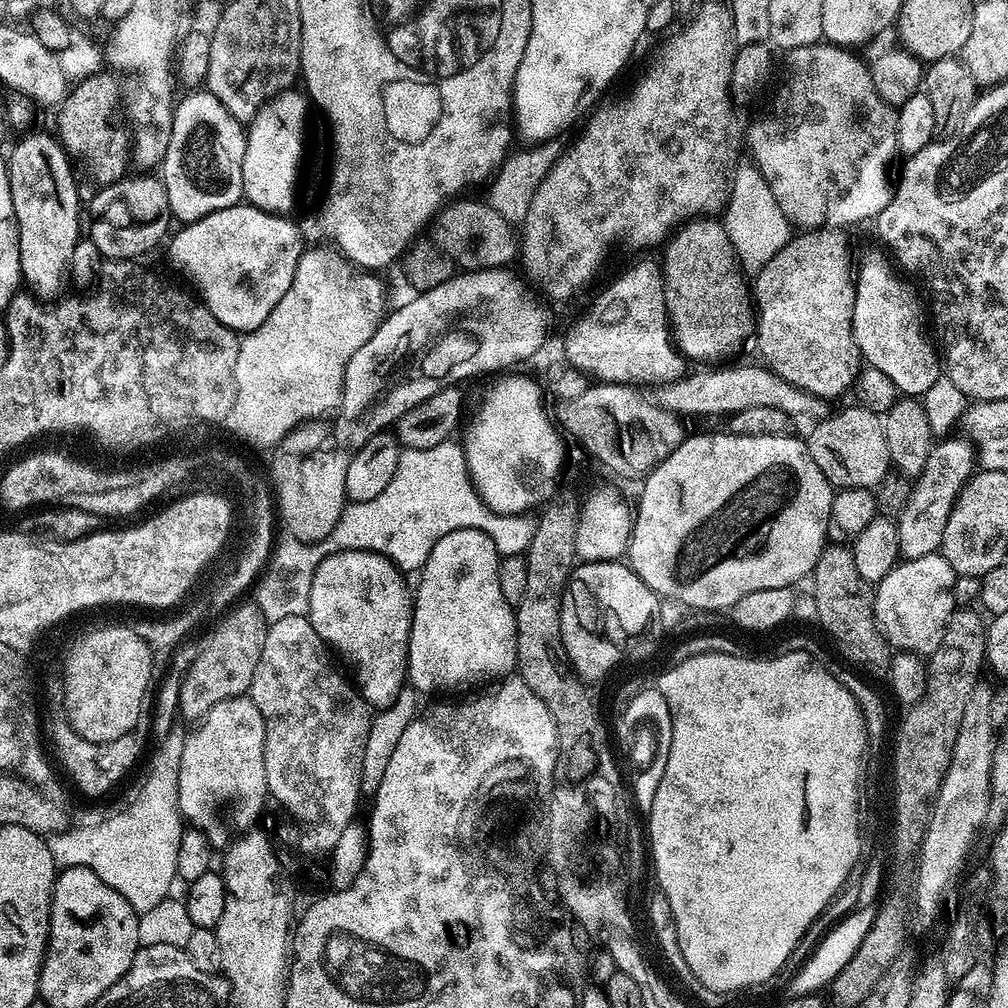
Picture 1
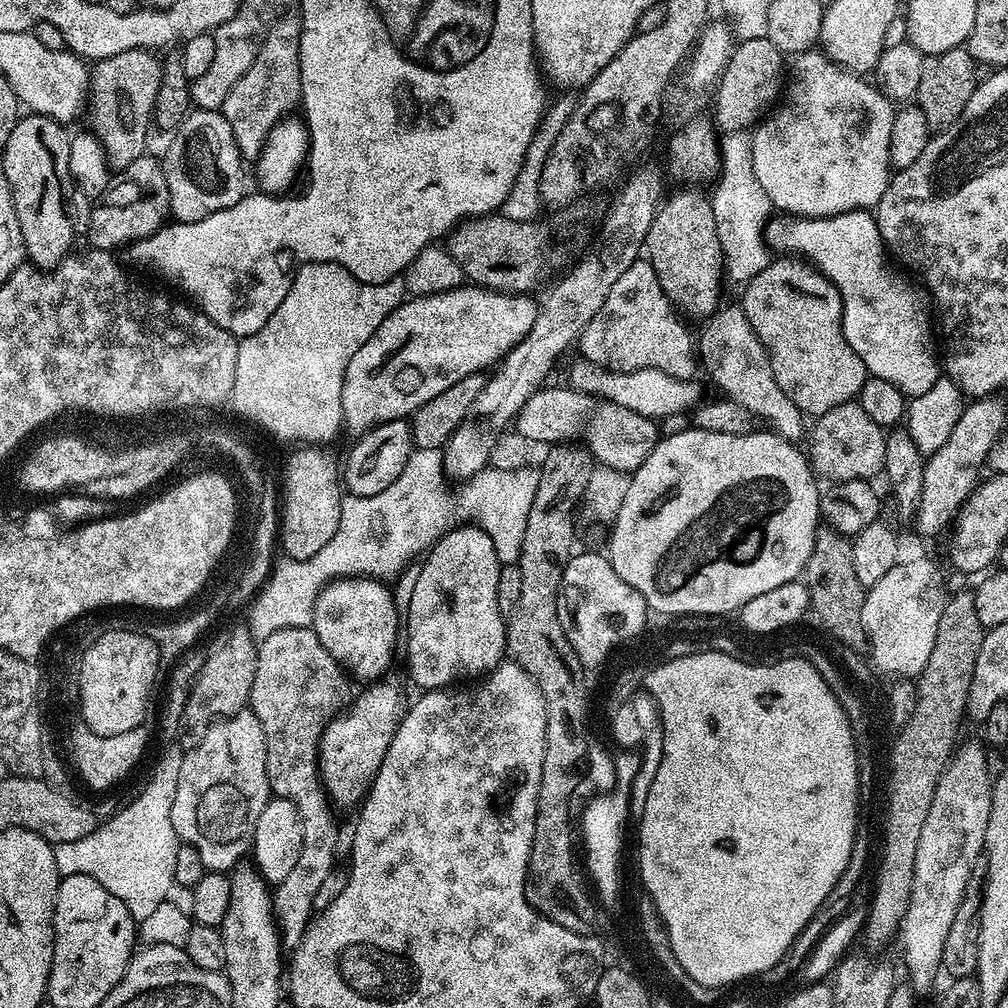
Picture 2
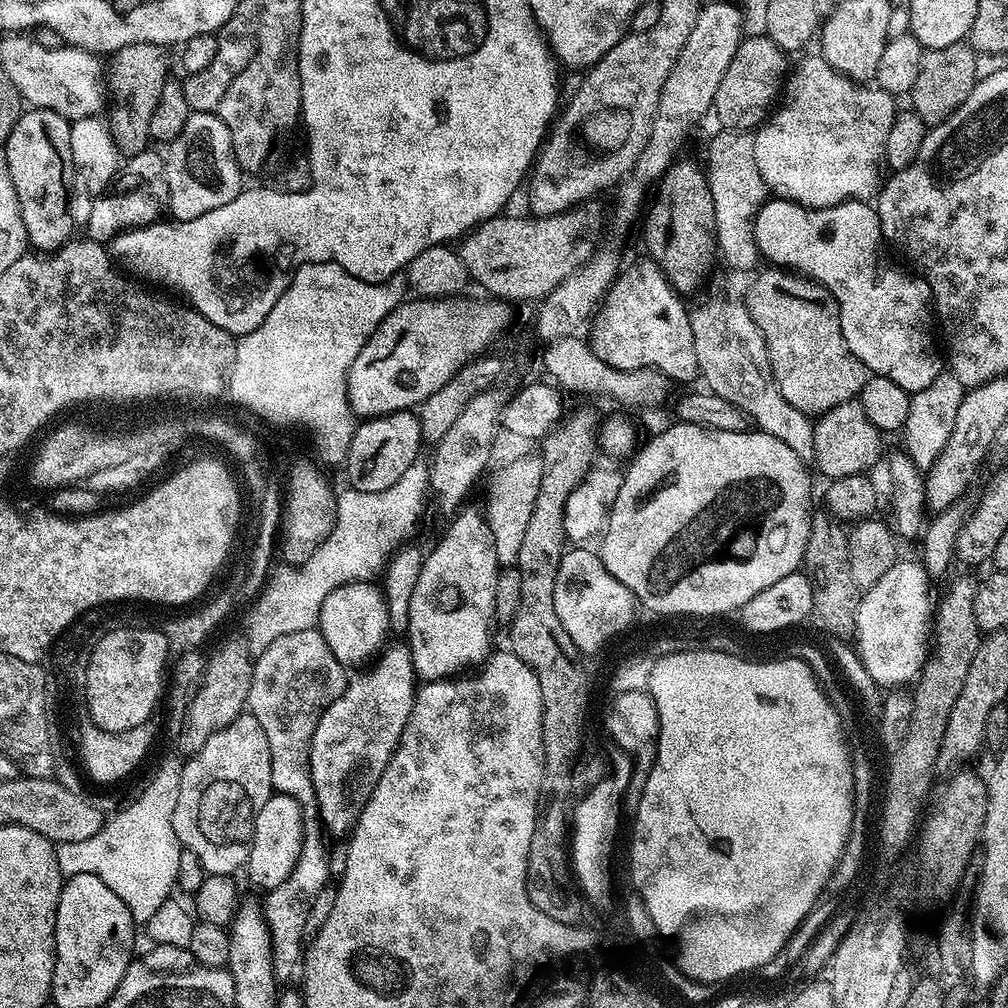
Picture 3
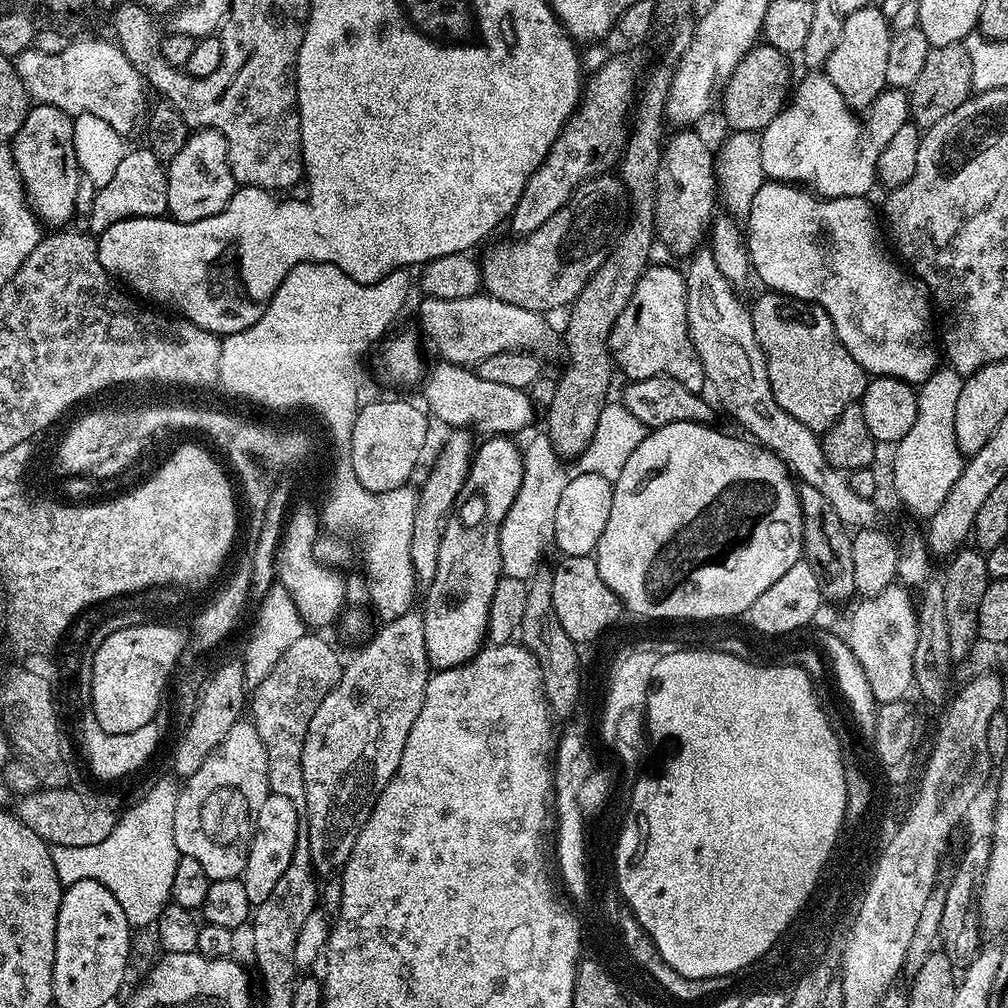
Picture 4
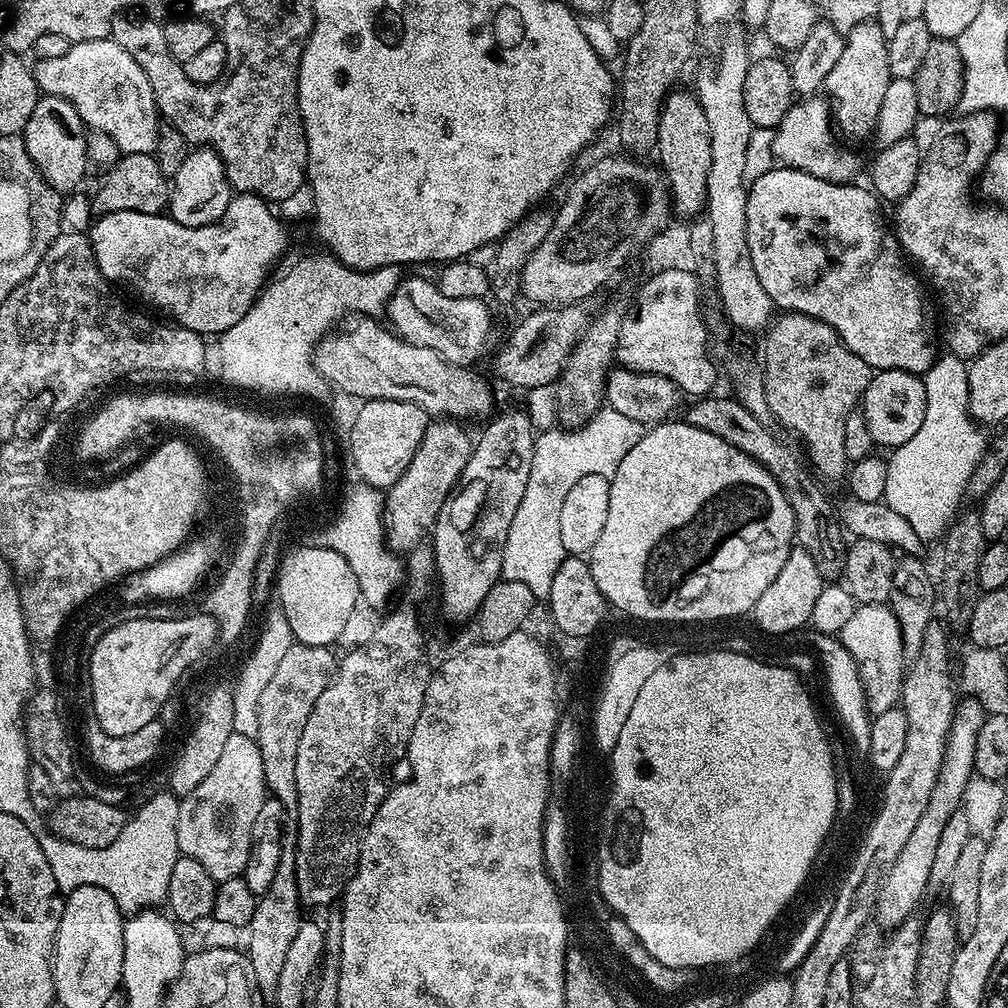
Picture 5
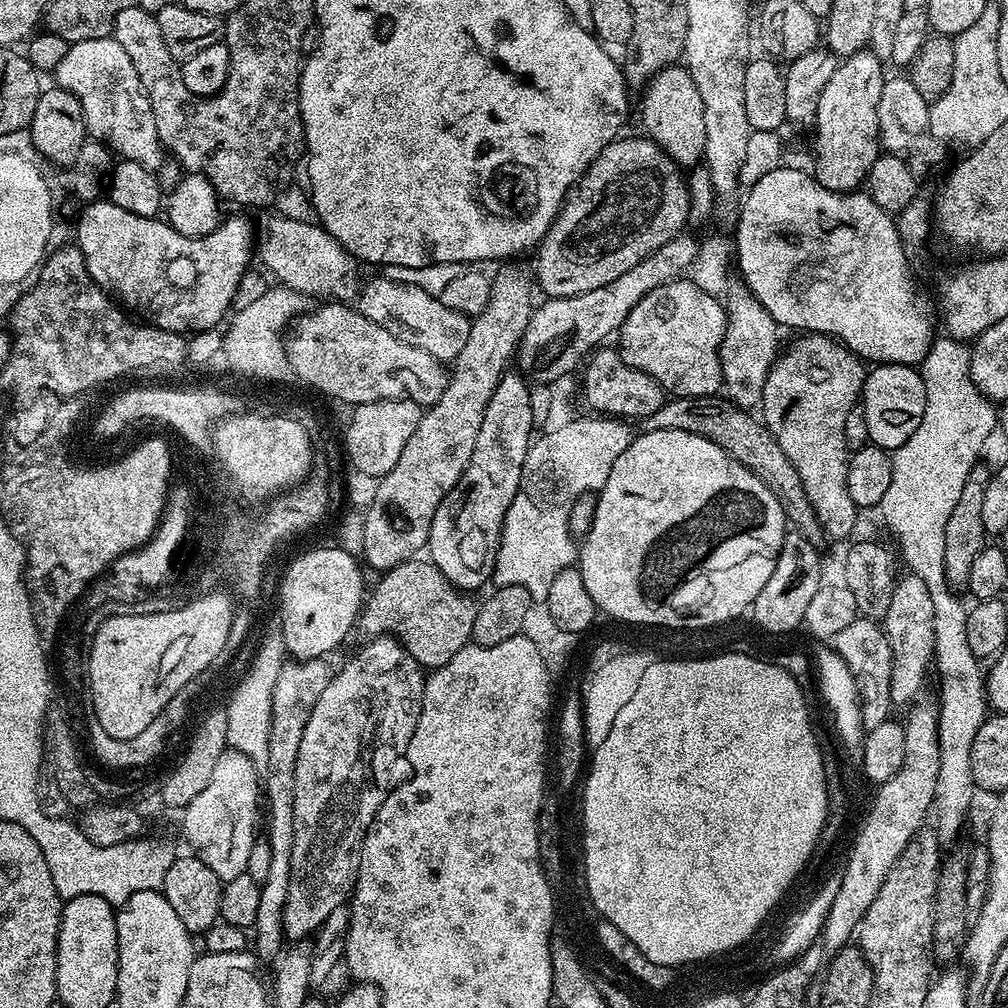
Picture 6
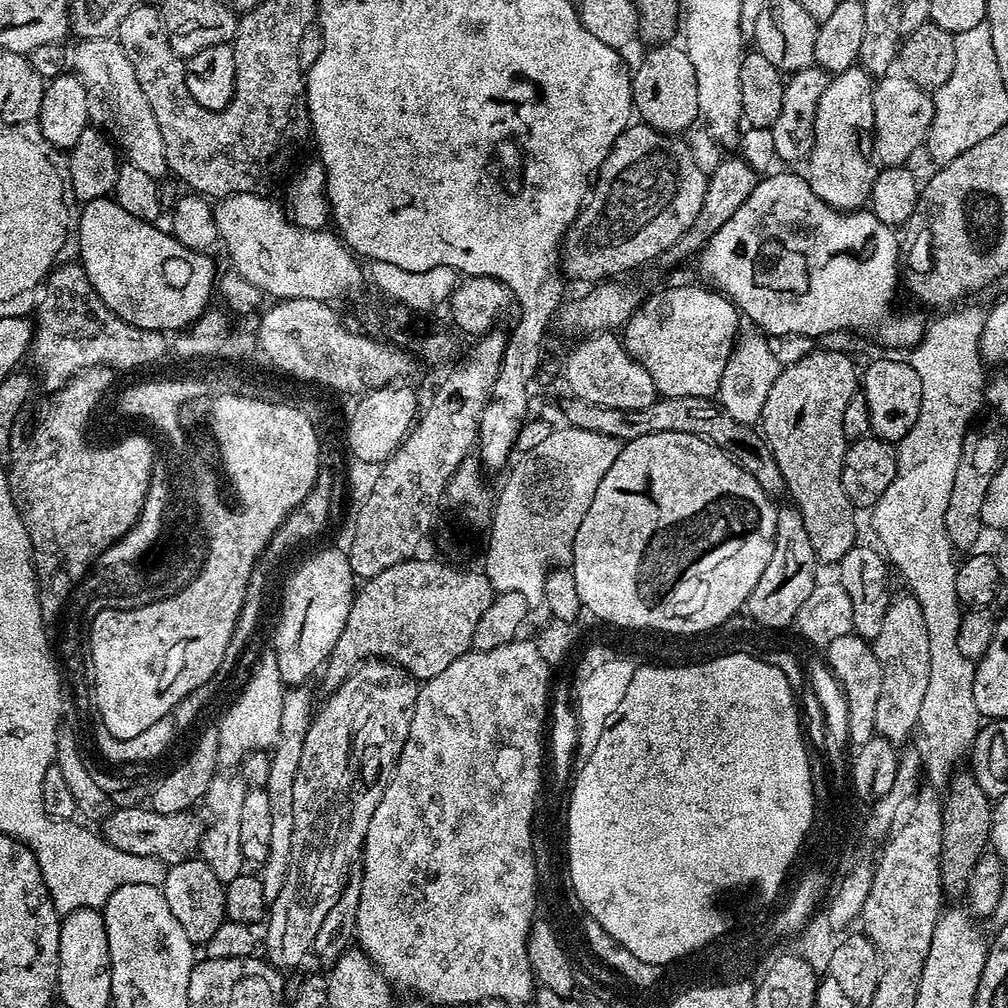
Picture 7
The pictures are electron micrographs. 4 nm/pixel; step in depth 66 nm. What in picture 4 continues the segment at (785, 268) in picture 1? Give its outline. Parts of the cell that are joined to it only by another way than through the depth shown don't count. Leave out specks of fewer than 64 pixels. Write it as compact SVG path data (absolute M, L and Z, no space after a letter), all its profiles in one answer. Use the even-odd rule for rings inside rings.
M768 290L763 294L765 296L757 298L756 305L751 305L750 311L754 334L757 335L769 368L770 390L773 391L778 406L782 406L786 413L817 434L823 434L840 417L842 410L846 410L846 406L857 403L863 397L870 379L869 373L852 357L850 350L846 350L834 330L830 314L826 314L822 306L811 300L786 296L783 292Z

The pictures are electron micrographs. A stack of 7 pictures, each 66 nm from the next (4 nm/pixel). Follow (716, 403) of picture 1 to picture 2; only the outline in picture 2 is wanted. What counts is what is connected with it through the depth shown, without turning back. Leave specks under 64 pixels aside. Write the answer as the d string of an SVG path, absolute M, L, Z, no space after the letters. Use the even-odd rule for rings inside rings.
M576 358L569 370L568 376L571 387L577 392L585 392L612 404L626 406L643 416L661 418L660 416L676 416L679 412L687 413L701 403L700 388L695 379L679 380L662 370L647 368L633 372L611 372L609 368L598 366L594 362L583 358Z

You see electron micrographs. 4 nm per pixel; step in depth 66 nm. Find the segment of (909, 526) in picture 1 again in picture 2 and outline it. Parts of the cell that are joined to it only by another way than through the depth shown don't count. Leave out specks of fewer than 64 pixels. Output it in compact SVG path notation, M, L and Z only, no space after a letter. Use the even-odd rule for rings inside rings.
M976 398L961 412L950 438L925 459L922 498L916 507L914 525L924 536L936 536L956 518L968 496L981 483L980 467L989 463L992 448L1004 428L1004 404L1000 398Z

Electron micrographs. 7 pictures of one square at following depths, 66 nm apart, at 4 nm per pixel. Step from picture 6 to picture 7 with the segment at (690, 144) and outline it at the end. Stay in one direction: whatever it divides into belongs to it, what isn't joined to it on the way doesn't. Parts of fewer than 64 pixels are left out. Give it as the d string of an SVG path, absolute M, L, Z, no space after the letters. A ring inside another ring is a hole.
M661 42L649 47L648 53L640 60L640 65L631 69L632 77L632 106L635 115L643 123L656 128L659 132L680 134L697 123L700 116L698 106L698 78L694 78L694 66L690 62L687 51L683 47L675 48L675 43Z

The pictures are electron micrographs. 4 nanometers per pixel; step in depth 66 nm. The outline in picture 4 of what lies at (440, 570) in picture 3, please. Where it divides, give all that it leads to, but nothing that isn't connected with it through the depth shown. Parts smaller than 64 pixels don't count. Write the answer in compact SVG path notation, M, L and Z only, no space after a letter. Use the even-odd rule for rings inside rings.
M457 503L454 510L460 514L460 532L442 535L437 570L423 593L426 654L429 665L436 670L465 664L480 651L488 631L490 598L494 598L494 586L502 575L496 571L496 552L488 552L488 560L484 560L484 552L472 556L472 540L464 540L464 507Z

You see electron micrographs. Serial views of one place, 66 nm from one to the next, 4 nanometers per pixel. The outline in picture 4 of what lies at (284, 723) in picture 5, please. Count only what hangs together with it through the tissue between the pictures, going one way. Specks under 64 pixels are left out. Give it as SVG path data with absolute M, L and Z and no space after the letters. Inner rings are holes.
M305 634L286 649L274 670L250 692L250 719L258 730L258 738L262 738L262 746L266 746L268 787L273 793L290 798L299 810L306 806L306 786L302 782L302 746L306 742L306 730L322 698L326 698L340 681L341 671L342 659L335 646L323 640L320 634Z

